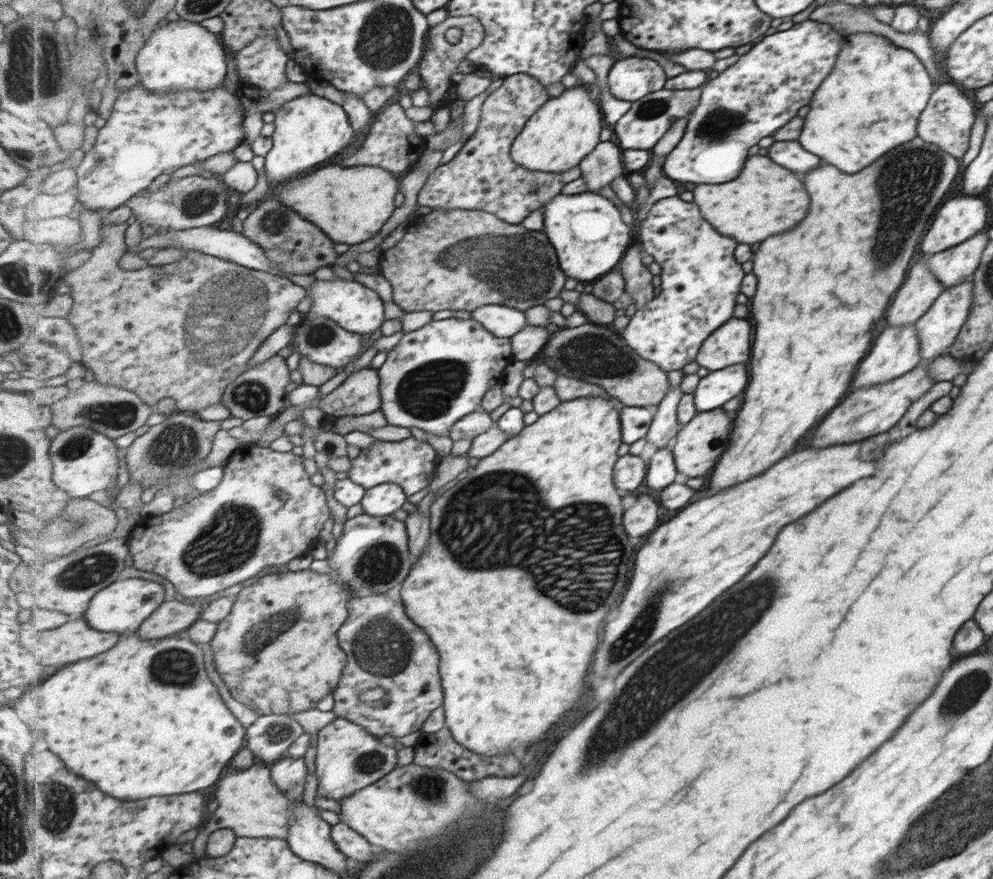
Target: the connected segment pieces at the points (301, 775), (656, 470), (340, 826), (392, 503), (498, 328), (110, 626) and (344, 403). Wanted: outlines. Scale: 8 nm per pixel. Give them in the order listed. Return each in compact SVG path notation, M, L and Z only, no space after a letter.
M288 756L276 762L270 769L279 790L286 791L294 798L303 796L307 784L307 762L303 758L294 759Z
M671 447L660 448L652 455L648 464L646 482L651 488L663 490L675 482L679 473Z
M339 822L333 826L332 835L337 843L339 851L342 851L347 857L369 862L373 860L373 850L377 850L365 836L353 830L347 823Z
M389 482L368 489L361 504L365 513L386 517L395 514L405 502L407 493L404 488Z
M499 303L481 306L472 312L472 318L482 322L494 335L505 338L512 338L529 325L523 311Z
M128 578L107 586L103 592L97 592L93 600L90 600L84 617L95 630L137 634L140 626L164 602L165 588L161 584L143 578Z
M378 369L354 371L334 391L320 399L319 408L331 416L361 416L382 410L382 380Z

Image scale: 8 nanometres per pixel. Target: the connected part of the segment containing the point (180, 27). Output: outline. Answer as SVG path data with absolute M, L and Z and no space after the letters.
M177 19L169 21L165 25L158 26L147 40L145 48L138 52L136 65L140 74L140 82L144 87L155 93L177 93L186 90L206 91L217 89L227 76L227 60L231 54L227 52L219 34L211 32L201 23Z

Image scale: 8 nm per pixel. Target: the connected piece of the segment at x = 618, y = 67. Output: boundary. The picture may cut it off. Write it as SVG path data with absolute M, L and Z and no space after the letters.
M631 56L616 61L609 73L608 85L619 100L634 103L663 89L668 79L666 70L655 60Z

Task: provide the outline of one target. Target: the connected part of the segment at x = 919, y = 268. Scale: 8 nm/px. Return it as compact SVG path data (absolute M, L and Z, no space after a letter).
M919 257L912 264L901 288L894 294L894 301L891 302L885 317L885 326L914 324L930 309L942 291L942 283L928 268L926 257Z

